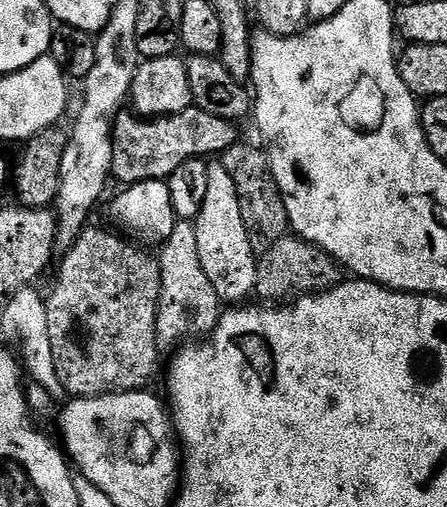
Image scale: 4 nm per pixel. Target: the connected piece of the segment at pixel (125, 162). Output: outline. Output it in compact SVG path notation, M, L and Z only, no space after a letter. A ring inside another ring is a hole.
M194 105L182 113L159 117L141 117L125 109L117 115L115 123L112 124L112 174L115 182L120 182L120 185L131 185L155 179L166 181L172 176L174 169L178 169L178 165L186 165L186 161L223 156L226 149L237 143L236 130L238 130L237 124L222 117L214 117Z

